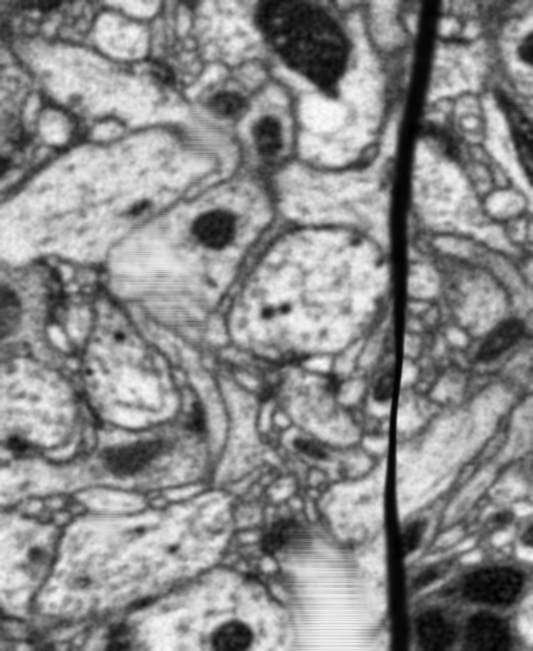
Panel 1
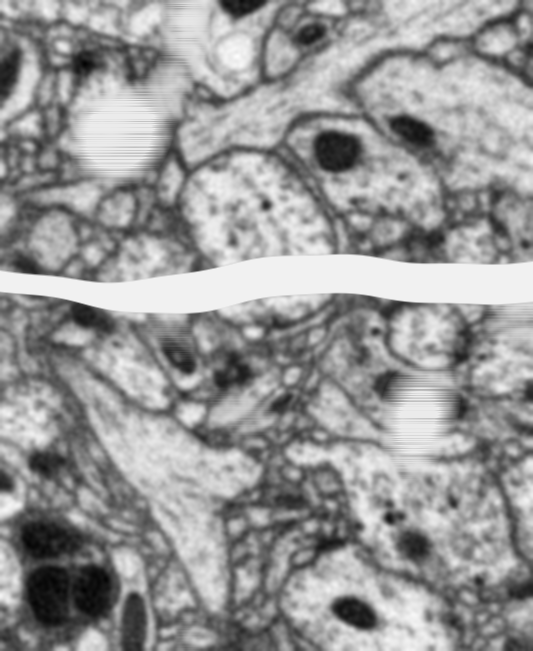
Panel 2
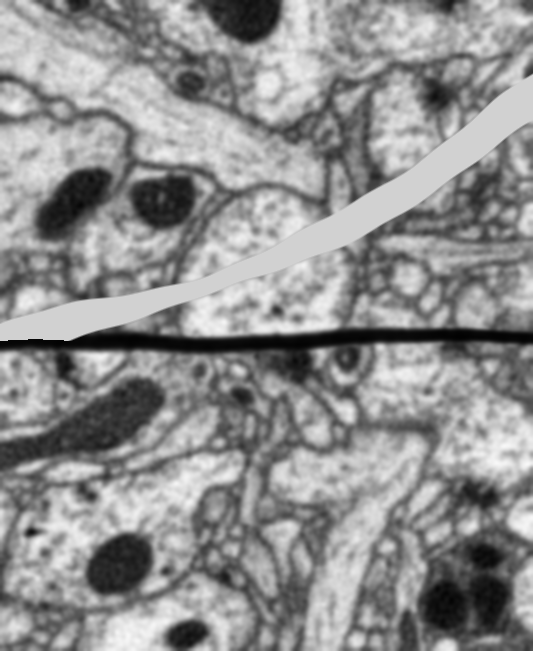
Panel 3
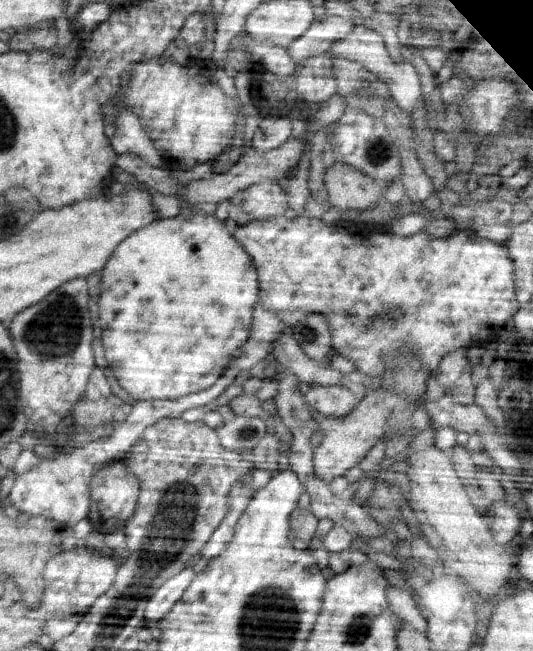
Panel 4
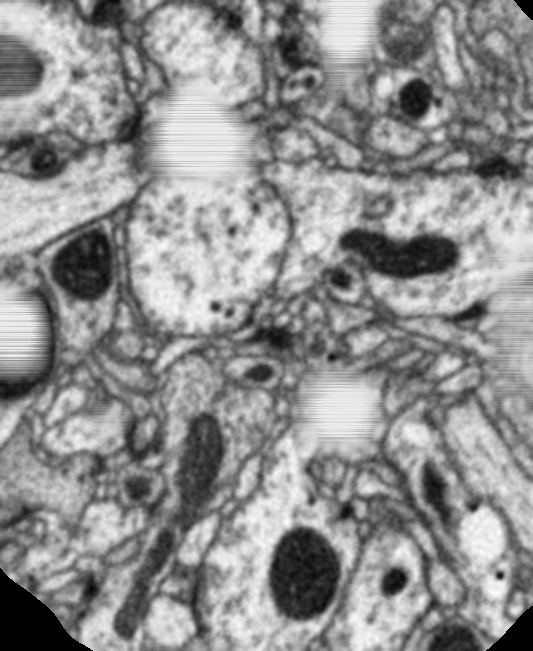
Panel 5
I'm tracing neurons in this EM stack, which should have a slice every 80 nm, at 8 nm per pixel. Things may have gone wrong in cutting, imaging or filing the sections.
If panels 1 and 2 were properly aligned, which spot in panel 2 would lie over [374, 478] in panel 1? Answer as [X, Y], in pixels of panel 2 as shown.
[192, 443]

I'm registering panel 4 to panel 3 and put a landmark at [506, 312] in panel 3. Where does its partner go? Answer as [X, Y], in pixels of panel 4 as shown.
[361, 159]

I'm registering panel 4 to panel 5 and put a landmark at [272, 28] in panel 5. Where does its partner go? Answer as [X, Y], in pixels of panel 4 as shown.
[239, 80]

